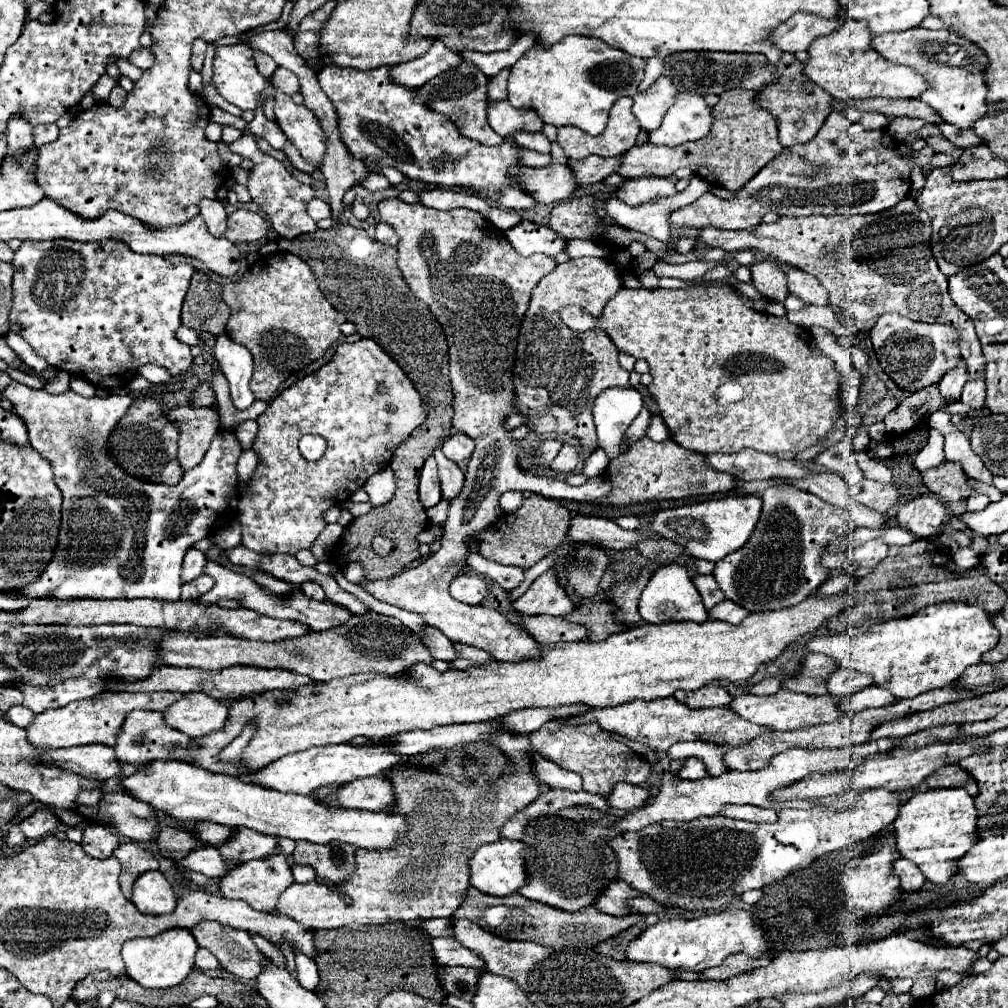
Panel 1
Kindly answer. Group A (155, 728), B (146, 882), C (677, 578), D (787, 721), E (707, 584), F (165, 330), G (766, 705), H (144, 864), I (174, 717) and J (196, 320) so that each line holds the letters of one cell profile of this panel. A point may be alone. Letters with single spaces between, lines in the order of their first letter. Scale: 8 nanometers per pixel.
A
B
C
D G
E
F
H
I
J

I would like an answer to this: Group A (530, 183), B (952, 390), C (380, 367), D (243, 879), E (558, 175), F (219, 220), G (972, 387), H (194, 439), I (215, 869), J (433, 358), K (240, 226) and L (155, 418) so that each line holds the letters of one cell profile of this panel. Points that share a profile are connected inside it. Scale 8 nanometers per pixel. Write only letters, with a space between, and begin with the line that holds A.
A E
B
C
D
F
G
H
I
J
K
L

